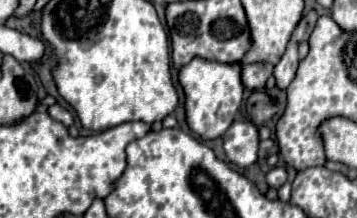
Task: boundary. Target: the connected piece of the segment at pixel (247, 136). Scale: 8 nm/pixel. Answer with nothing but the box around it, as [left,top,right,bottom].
[223,120,259,168]

